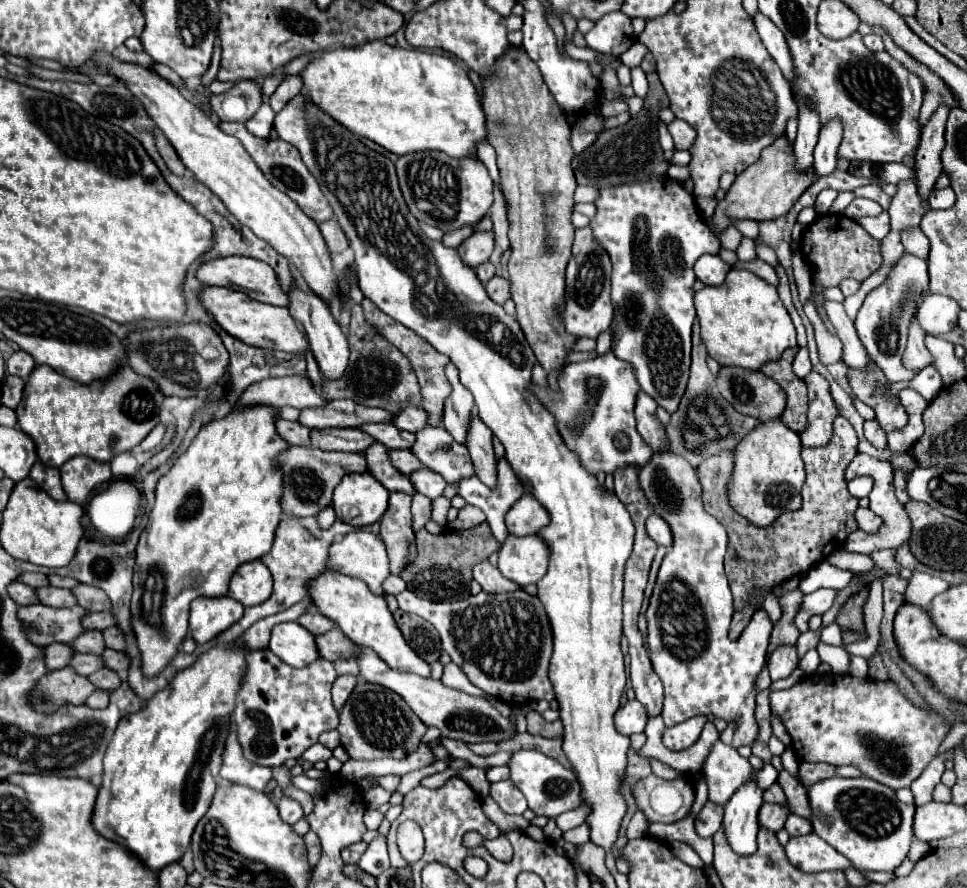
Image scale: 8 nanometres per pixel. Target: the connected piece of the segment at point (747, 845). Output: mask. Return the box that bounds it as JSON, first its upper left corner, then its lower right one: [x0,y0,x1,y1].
[724,781,762,855]

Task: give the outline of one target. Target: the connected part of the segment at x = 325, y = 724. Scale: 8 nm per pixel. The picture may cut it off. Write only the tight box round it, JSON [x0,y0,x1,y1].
[234,651,338,767]

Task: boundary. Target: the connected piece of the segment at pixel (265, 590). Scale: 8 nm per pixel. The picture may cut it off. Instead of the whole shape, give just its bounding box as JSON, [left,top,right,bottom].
[228,561,272,607]

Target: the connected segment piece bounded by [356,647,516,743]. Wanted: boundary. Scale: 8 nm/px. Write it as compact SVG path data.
M358 647L356 661L360 667L360 677L368 683L378 683L382 687L388 687L390 691L396 691L410 709L420 717L420 721L428 727L440 729L444 737L460 739L466 743L480 743L480 741L504 741L516 735L516 729L510 725L510 719L502 717L486 699L474 697L456 689L450 689L442 685L442 681L436 681L432 677L424 679L412 673L398 673L390 669L372 649Z

